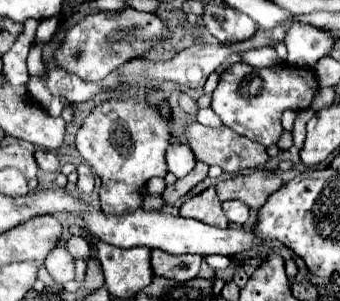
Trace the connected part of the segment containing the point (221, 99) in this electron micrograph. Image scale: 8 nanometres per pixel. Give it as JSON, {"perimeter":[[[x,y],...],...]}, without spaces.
{"perimeter":[[[234,63],[220,75],[220,83],[212,93],[212,109],[220,117],[220,121],[238,135],[244,135],[250,141],[270,147],[276,145],[280,135],[284,133],[280,125],[282,113],[286,109],[308,109],[316,89],[318,81],[314,79],[314,71],[308,67],[292,67],[286,63],[278,63],[272,67],[256,69],[246,63]]]}

